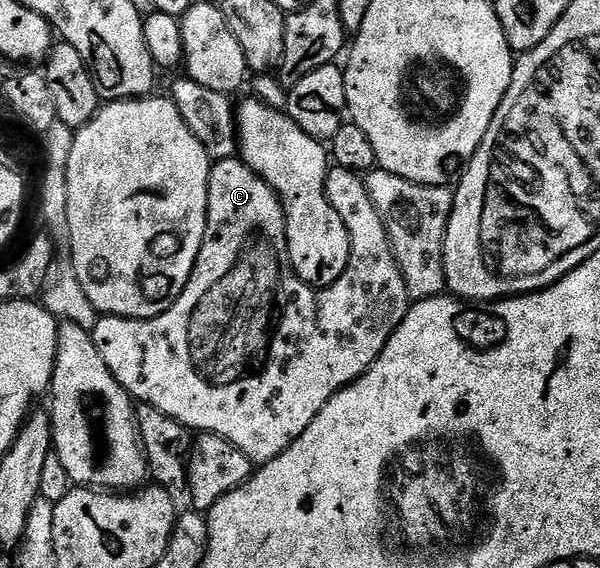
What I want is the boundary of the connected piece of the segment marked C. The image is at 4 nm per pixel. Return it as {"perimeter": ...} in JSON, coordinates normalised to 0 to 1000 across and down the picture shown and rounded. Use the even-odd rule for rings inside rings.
{"perimeter":[[[398,276],[362,280],[353,289],[347,320],[343,410],[310,509],[303,509],[303,516],[293,525],[290,537],[283,537],[283,544],[277,544],[277,551],[270,551],[263,558],[205,562],[195,555],[177,555],[162,560],[153,581],[153,599],[157,607],[163,607],[163,621],[170,621],[170,636],[177,636],[183,657],[190,657],[193,669],[207,680],[208,688],[220,697],[222,704],[248,710],[257,720],[277,727],[277,734],[290,734],[290,741],[297,741],[305,752],[315,754],[322,761],[362,766],[383,776],[392,787],[403,790],[403,798],[410,798],[410,805],[423,819],[438,819],[457,812],[472,794],[483,790],[483,783],[490,776],[497,776],[497,769],[503,769],[503,762],[510,762],[510,748],[517,748],[517,741],[523,741],[523,734],[530,734],[530,727],[537,727],[543,706],[550,706],[550,699],[557,699],[557,692],[563,692],[572,681],[582,681],[592,667],[610,657],[610,650],[617,650],[617,643],[623,643],[623,636],[637,621],[643,600],[650,600],[657,579],[663,579],[663,572],[677,558],[683,539],[677,495],[670,488],[667,468],[660,465],[660,454],[653,444],[643,403],[637,396],[637,386],[630,382],[630,371],[623,368],[623,357],[617,354],[617,340],[610,340],[605,313],[592,301],[555,292],[548,299],[547,317],[540,329],[547,336],[550,361],[563,375],[563,382],[570,382],[582,414],[587,415],[583,460],[577,467],[570,488],[550,500],[548,505],[528,509],[513,498],[505,498],[485,474],[475,474],[468,481],[467,491],[445,491],[440,484],[387,484],[412,435],[433,435],[438,428],[448,428],[453,435],[472,437],[475,433],[473,363],[467,357],[458,336],[450,333],[450,326],[443,326],[443,319],[437,319],[437,312],[423,306],[407,289],[405,280]]]}

